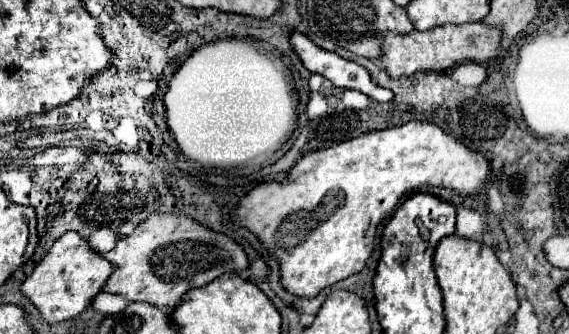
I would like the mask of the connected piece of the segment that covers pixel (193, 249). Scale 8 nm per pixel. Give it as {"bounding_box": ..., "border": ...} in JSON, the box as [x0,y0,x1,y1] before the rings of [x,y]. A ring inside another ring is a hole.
{"bounding_box":[104,213,250,311],"border":[[[184,213],[150,215],[104,257],[118,267],[104,285],[104,291],[118,293],[128,301],[170,307],[170,311],[180,303],[186,291],[204,287],[224,273],[240,273],[250,267],[246,251],[234,239],[204,227]]]}

